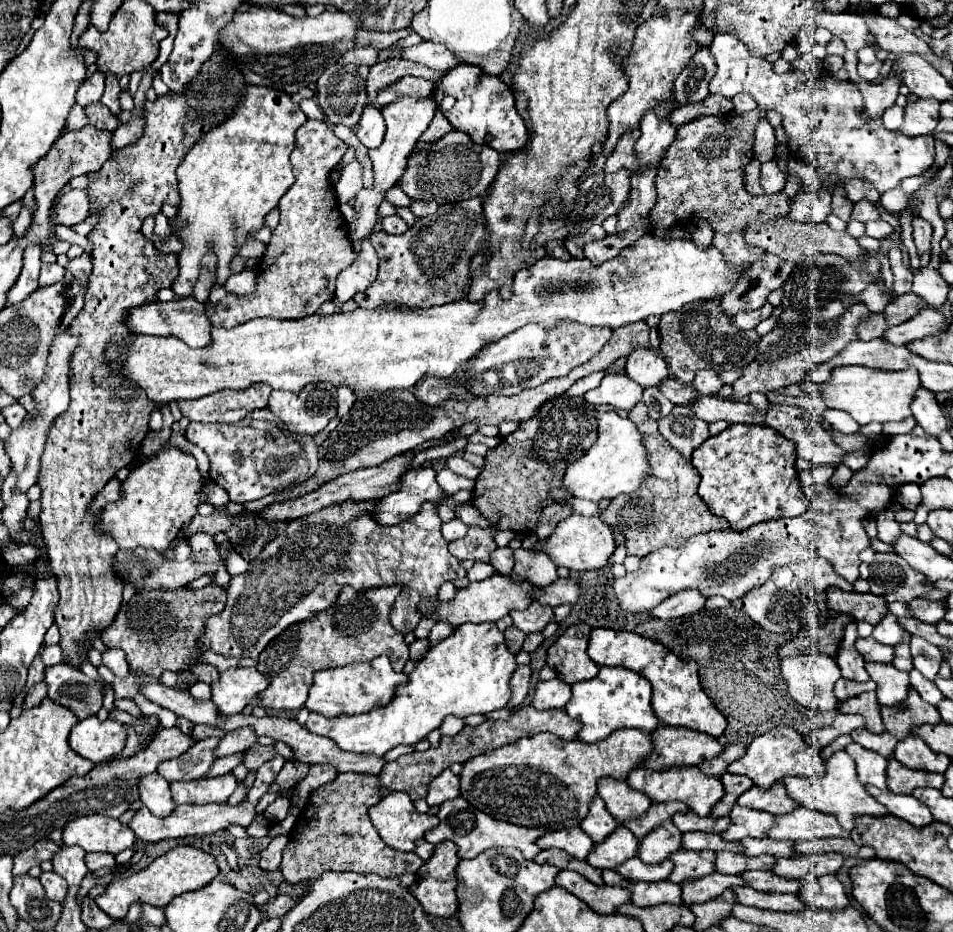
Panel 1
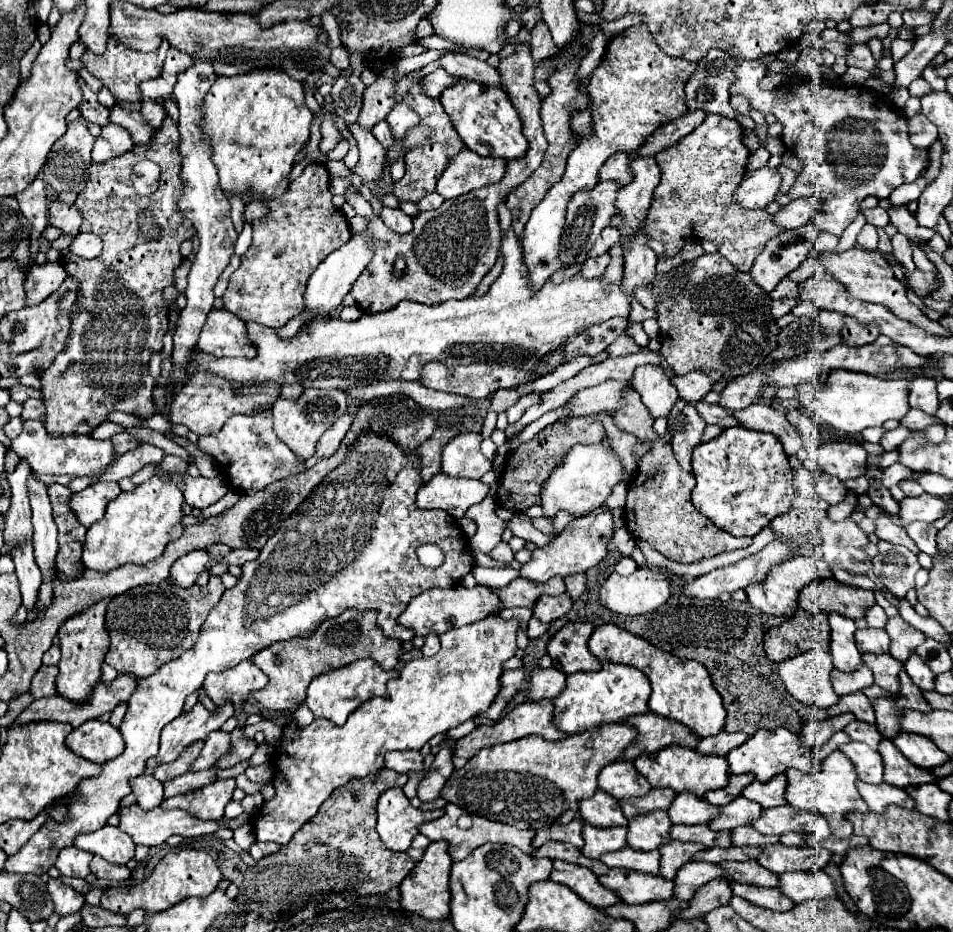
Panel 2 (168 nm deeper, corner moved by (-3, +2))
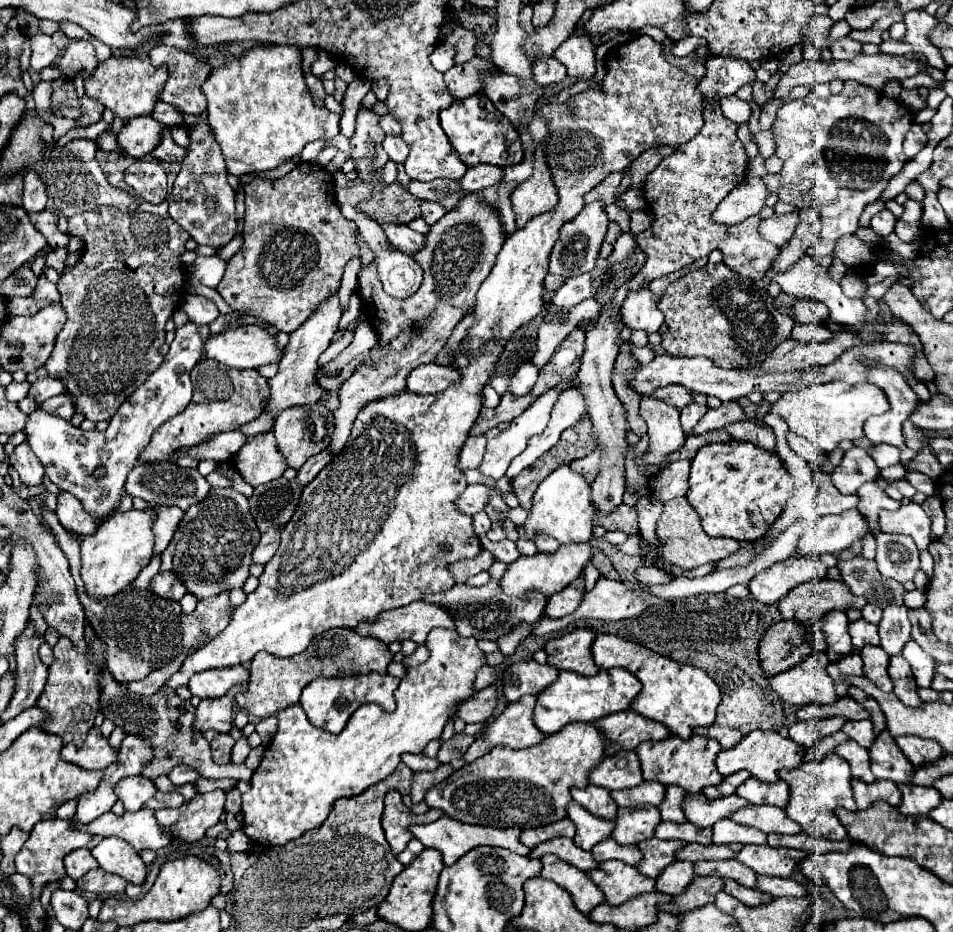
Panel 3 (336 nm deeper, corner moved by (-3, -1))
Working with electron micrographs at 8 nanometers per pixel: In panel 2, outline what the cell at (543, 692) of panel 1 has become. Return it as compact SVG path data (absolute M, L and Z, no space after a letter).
M536 667L530 673L530 687L526 689L526 695L530 701L554 699L564 689L564 683L566 683L566 675L560 669Z

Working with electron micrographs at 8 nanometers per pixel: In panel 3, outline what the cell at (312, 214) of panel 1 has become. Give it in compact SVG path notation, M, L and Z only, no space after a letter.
M300 162L292 172L274 182L256 178L244 186L244 196L244 244L238 254L228 260L226 274L216 286L216 290L232 310L262 318L278 332L290 334L314 312L314 308L324 298L338 290L346 262L352 256L358 256L354 236L356 224L340 214L334 198L334 178L320 164Z

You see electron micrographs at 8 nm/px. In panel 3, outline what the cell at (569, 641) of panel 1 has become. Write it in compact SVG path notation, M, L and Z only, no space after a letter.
M576 628L560 638L554 638L546 644L548 664L556 666L558 670L572 670L584 676L594 676L600 668L596 666L590 646L596 634L588 628Z

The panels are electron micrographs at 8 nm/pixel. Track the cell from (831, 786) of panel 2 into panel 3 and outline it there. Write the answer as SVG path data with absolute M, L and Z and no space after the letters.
M834 752L818 762L804 762L796 770L780 770L778 776L788 782L790 786L790 802L786 806L786 816L802 826L808 834L828 838L828 840L844 840L846 828L836 818L836 808L856 810L852 786L850 786L850 766L844 762L844 758L836 756Z

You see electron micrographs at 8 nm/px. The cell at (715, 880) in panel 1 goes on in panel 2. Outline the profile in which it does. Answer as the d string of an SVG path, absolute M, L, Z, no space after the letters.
M688 861L684 863L674 877L674 897L682 901L690 901L694 891L702 885L706 885L712 879L726 877L724 871L718 865L712 863L698 863L698 861Z

